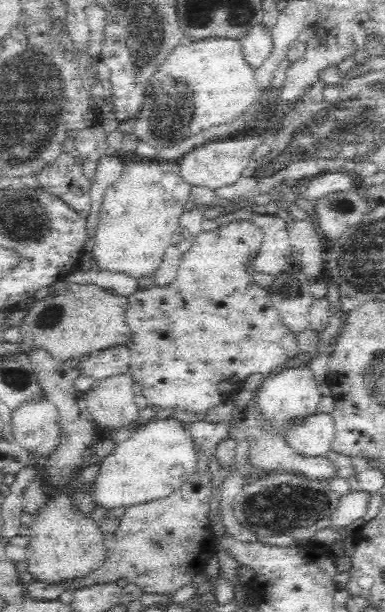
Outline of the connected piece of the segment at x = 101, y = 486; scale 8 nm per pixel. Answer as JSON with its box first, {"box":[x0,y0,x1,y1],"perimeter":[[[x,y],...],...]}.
{"box":[91,418,196,510],"perimeter":[[[171,418],[138,426],[133,435],[116,444],[116,447],[107,456],[101,458],[99,470],[93,484],[91,484],[91,498],[97,510],[115,510],[115,508],[130,508],[145,504],[152,500],[167,497],[183,486],[185,480],[196,469],[196,455],[193,447],[193,438],[186,430],[187,425],[180,424]]]}

